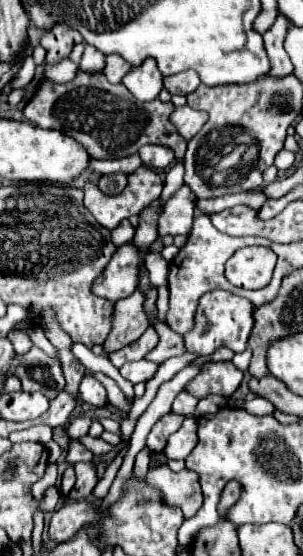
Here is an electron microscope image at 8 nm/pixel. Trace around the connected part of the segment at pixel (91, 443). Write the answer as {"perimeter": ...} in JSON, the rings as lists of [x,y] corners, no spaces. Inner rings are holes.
{"perimeter":[[[84,435],[84,437],[80,437],[78,441],[84,443],[84,447],[90,449],[94,455],[108,455],[108,453],[112,453],[112,451],[118,453],[118,451],[122,449],[122,445],[112,447],[112,445],[108,445],[104,439],[96,439],[96,437],[90,437],[90,435]]]}

